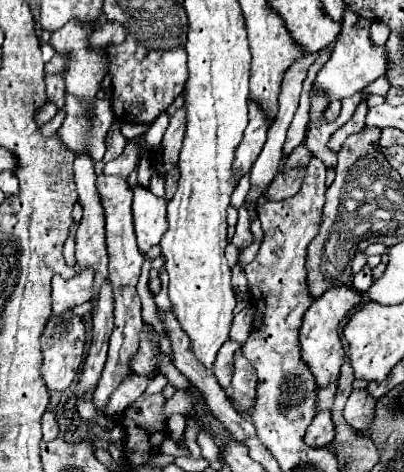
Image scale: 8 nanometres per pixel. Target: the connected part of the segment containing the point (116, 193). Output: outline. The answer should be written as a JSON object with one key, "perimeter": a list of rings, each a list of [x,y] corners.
{"perimeter":[[[99,175],[97,177],[97,191],[105,209],[105,221],[107,221],[107,253],[109,253],[109,279],[113,283],[115,291],[115,329],[111,333],[109,341],[109,355],[107,363],[103,369],[103,375],[99,379],[97,391],[93,393],[93,403],[99,411],[107,405],[109,395],[117,389],[117,385],[123,381],[125,375],[129,375],[129,355],[137,351],[137,331],[143,327],[141,319],[141,301],[137,297],[135,285],[139,281],[141,265],[143,265],[143,255],[137,251],[137,241],[135,241],[135,231],[133,231],[133,217],[131,217],[131,201],[133,201],[133,191],[127,185],[125,177],[107,177]]]}

